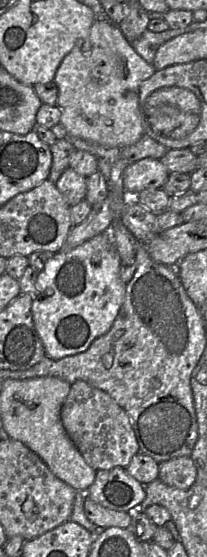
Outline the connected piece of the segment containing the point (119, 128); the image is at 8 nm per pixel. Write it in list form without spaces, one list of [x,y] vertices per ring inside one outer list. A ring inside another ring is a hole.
[[[108,20],[95,21],[89,34],[76,42],[57,69],[54,82],[58,87],[56,105],[61,111],[60,124],[69,136],[105,147],[122,148],[137,143],[145,134],[139,105],[140,87],[156,71],[137,54],[118,25]]]

